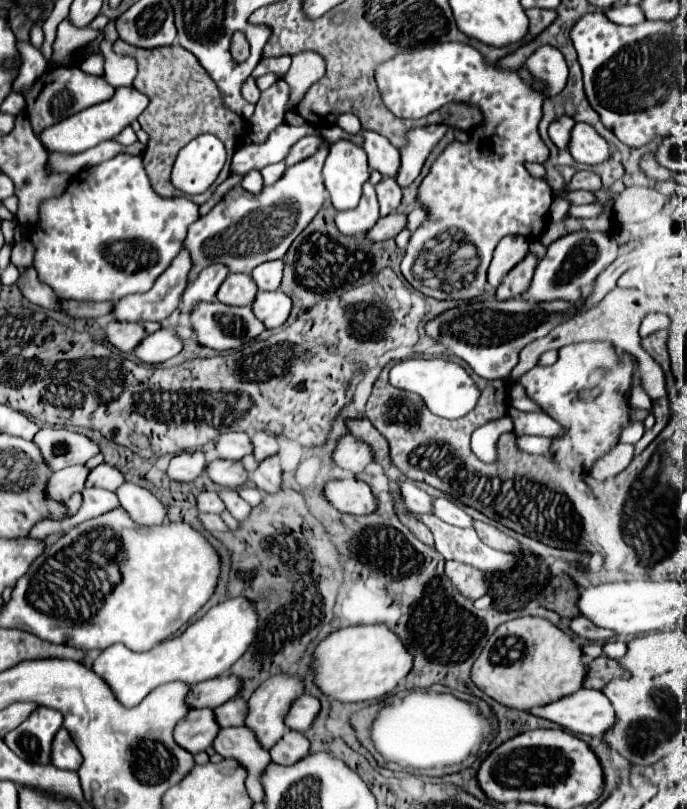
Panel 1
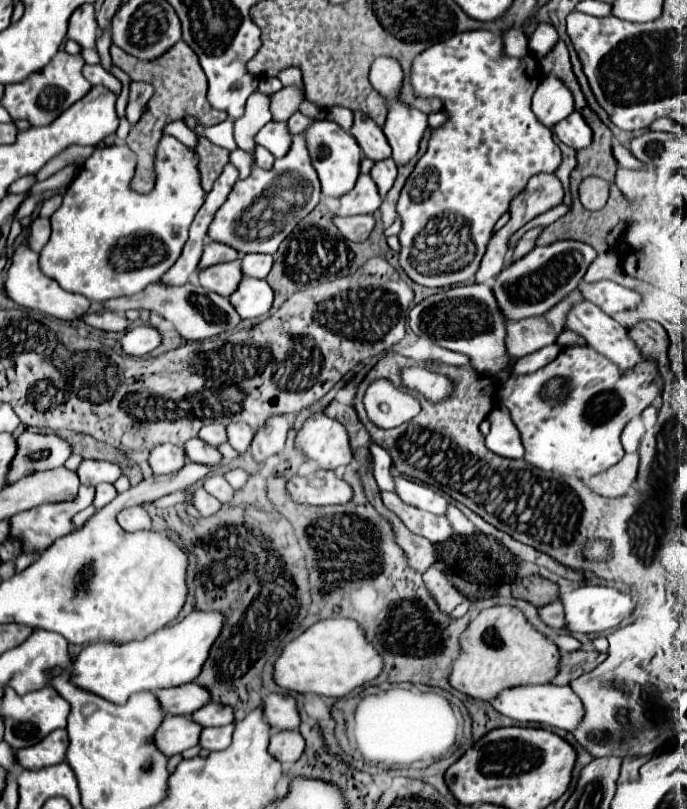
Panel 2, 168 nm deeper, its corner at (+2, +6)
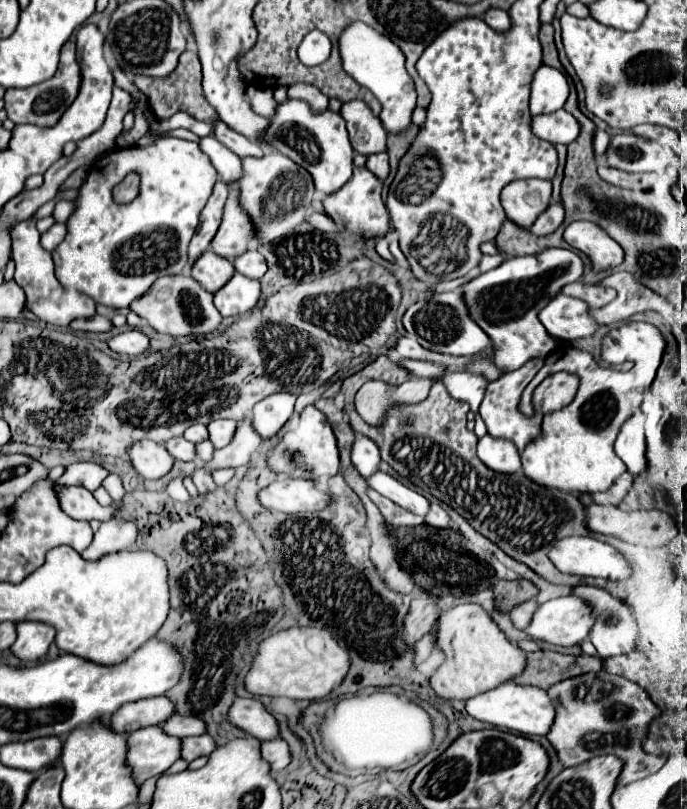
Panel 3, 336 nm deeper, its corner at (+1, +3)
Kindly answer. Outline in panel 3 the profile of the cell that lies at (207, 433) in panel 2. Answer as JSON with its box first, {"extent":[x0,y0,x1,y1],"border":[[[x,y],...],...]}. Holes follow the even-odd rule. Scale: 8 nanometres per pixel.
{"extent":[185,423,209,443],"border":[[[195,423],[193,427],[189,427],[189,429],[185,431],[185,439],[193,441],[193,443],[201,443],[201,441],[209,439],[209,433],[207,433],[207,425],[203,425],[203,423]]]}

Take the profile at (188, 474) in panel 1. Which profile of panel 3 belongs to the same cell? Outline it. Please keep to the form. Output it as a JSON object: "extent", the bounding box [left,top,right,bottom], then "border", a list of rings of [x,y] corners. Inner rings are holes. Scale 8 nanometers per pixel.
{"extent":[127,441,173,479],"border":[[[137,441],[137,445],[129,447],[127,455],[137,473],[145,479],[159,479],[173,467],[171,453],[165,449],[165,445],[159,445],[155,441]]]}

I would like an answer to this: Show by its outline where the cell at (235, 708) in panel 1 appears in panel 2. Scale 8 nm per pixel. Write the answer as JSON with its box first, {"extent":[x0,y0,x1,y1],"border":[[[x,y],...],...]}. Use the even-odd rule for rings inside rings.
{"extent":[192,704,232,728],"border":[[[206,704],[200,710],[196,710],[192,716],[192,722],[200,724],[202,728],[206,726],[224,726],[232,722],[232,708],[224,704]]]}

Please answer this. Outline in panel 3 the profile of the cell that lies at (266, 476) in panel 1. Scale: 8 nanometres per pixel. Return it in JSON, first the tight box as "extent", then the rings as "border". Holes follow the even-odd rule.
{"extent":[253,393,295,439],"border":[[[277,393],[269,395],[263,401],[259,401],[253,407],[253,429],[259,433],[261,439],[273,439],[277,437],[279,429],[291,419],[293,405],[295,405],[293,393]]]}

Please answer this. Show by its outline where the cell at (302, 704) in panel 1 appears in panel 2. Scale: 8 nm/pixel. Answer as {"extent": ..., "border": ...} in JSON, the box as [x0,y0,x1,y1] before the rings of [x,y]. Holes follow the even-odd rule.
{"extent":[262,694,300,730],"border":[[[268,694],[262,698],[262,712],[272,730],[296,730],[300,716],[296,700],[286,694]]]}

